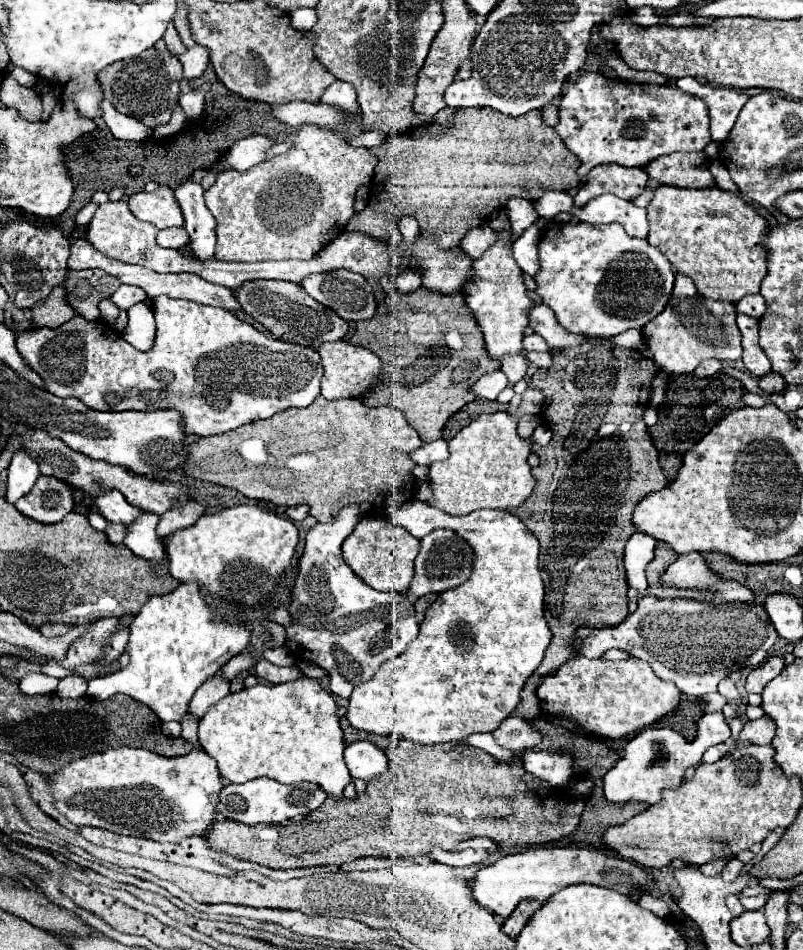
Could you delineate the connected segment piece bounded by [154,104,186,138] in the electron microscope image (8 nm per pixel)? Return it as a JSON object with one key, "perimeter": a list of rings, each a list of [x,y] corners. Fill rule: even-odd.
{"perimeter":[[[176,104],[174,110],[172,110],[170,122],[164,124],[164,126],[156,126],[156,128],[154,128],[154,136],[156,136],[156,138],[164,138],[164,136],[170,136],[170,134],[176,134],[176,132],[182,130],[184,122],[186,122],[186,114],[184,114],[182,106]]]}

